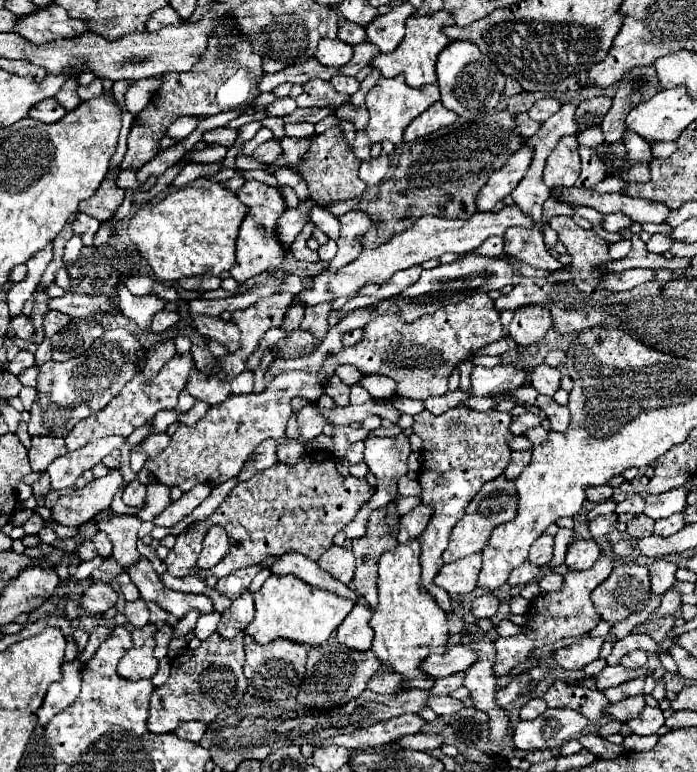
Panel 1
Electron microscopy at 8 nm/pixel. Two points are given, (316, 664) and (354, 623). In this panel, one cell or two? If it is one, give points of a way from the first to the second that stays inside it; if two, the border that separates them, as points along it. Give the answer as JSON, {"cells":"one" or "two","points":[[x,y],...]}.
{"cells":"two","points":[[336,637],[336,640],[340,644],[346,645],[348,648],[357,651],[367,651],[367,649],[371,648]]}

